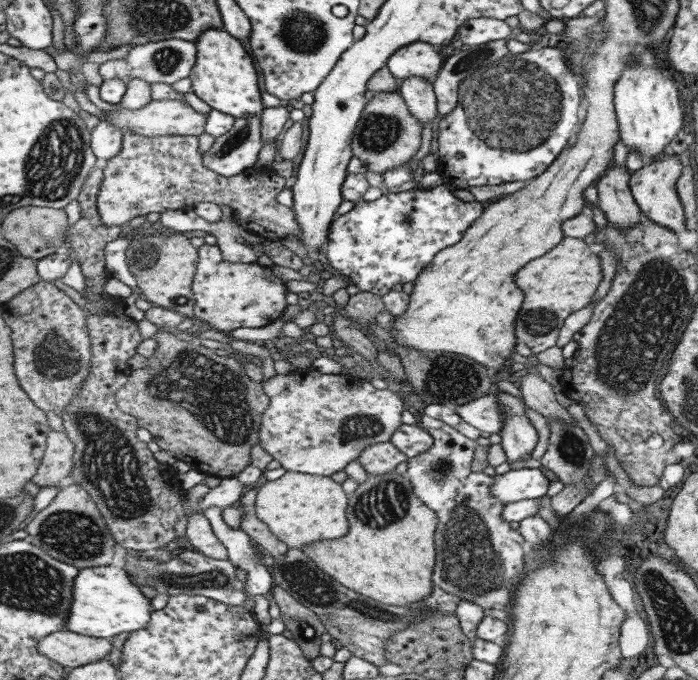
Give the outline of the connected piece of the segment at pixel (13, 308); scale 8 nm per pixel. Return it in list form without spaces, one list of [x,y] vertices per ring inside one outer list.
[[[46,281],[37,282],[25,288],[18,295],[9,300],[9,304],[1,306],[3,320],[11,330],[13,340],[13,370],[21,390],[29,396],[29,400],[43,411],[51,410],[56,415],[61,414],[64,408],[72,403],[74,396],[80,389],[83,379],[86,379],[89,370],[89,333],[85,328],[83,309],[65,295],[64,292]]]

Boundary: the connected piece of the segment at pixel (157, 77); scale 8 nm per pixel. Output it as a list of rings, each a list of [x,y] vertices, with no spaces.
[[[178,38],[160,40],[159,42],[146,42],[135,45],[126,56],[115,60],[107,60],[97,67],[102,80],[118,78],[127,84],[132,78],[140,78],[143,82],[153,84],[153,82],[163,82],[163,84],[173,84],[181,78],[187,78],[193,63],[195,62],[196,48],[194,43]]]

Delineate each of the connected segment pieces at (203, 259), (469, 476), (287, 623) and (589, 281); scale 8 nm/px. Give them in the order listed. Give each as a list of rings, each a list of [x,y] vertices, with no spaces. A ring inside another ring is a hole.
[[[203,244],[197,250],[197,264],[192,280],[194,305],[193,316],[205,321],[220,332],[229,332],[234,328],[259,328],[279,318],[285,303],[287,292],[285,283],[271,273],[271,268],[259,266],[253,260],[245,264],[225,262],[216,245]]]
[[[421,415],[420,420],[421,428],[432,438],[432,445],[425,452],[409,458],[404,474],[414,495],[436,514],[438,520],[433,537],[435,556],[430,579],[433,586],[453,595],[456,600],[474,602],[487,613],[493,604],[509,602],[512,591],[525,572],[523,537],[500,517],[505,504],[490,495],[493,477],[475,475],[470,468],[475,441],[430,416]]]
[[[277,585],[271,586],[268,597],[278,606],[279,619],[284,628],[291,633],[293,642],[301,649],[304,657],[311,661],[319,656],[319,647],[322,643],[319,636],[325,629],[318,616]]]
[[[563,238],[557,248],[551,248],[545,256],[531,260],[525,268],[517,270],[513,282],[517,282],[517,288],[523,293],[523,302],[513,321],[513,330],[517,342],[529,348],[533,356],[555,346],[558,329],[565,317],[591,301],[602,280],[600,263],[588,240]]]

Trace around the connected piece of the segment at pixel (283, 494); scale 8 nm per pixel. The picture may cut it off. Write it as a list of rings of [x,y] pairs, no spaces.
[[[285,471],[277,480],[267,481],[257,490],[254,513],[273,536],[289,548],[300,550],[309,543],[340,539],[347,532],[348,495],[341,490],[331,477]]]

